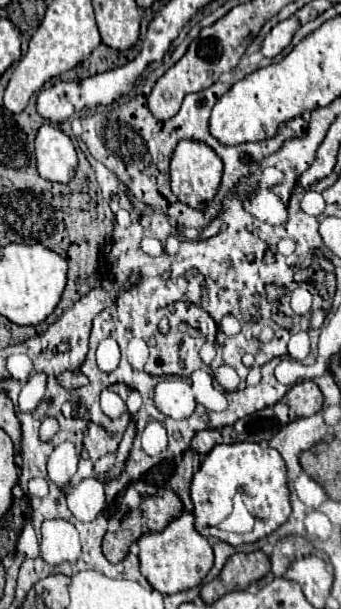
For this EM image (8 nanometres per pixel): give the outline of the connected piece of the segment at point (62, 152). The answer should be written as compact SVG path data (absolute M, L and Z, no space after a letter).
M51 123L39 127L35 137L35 157L39 175L57 181L69 183L77 169L77 155L71 139Z

